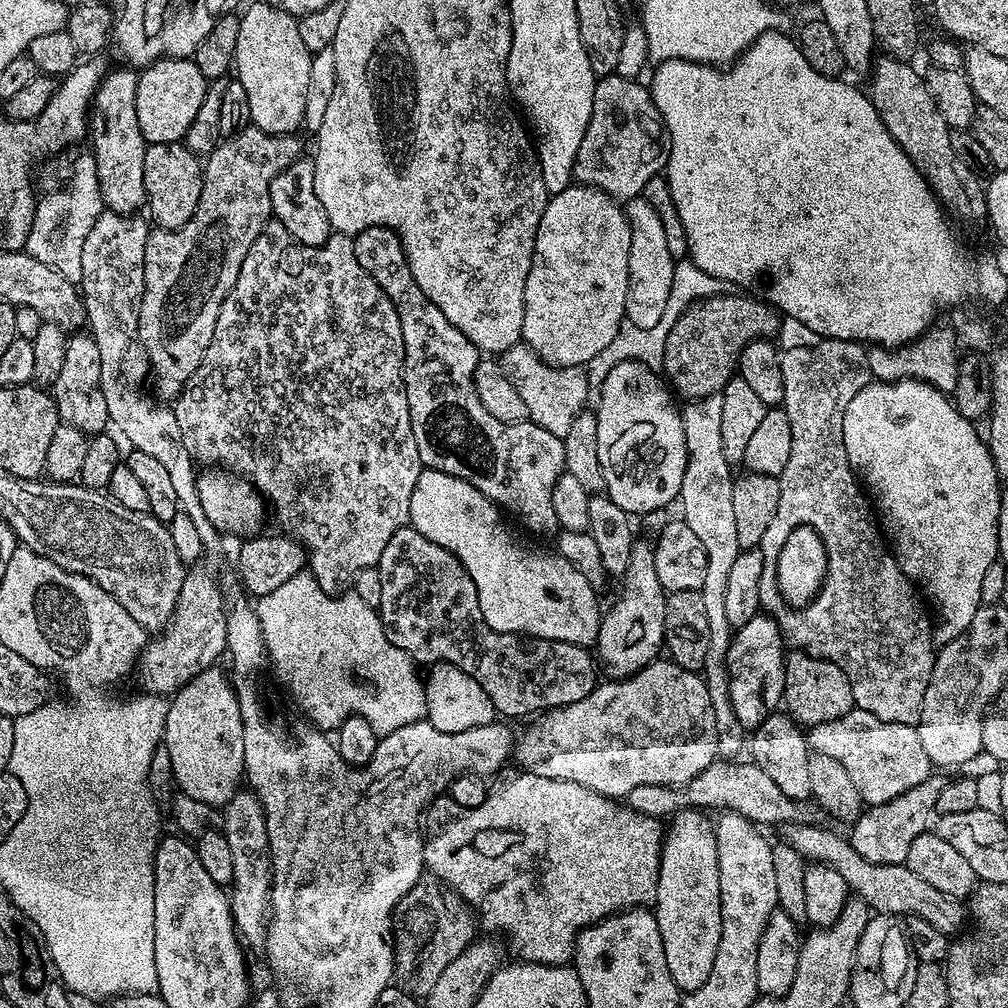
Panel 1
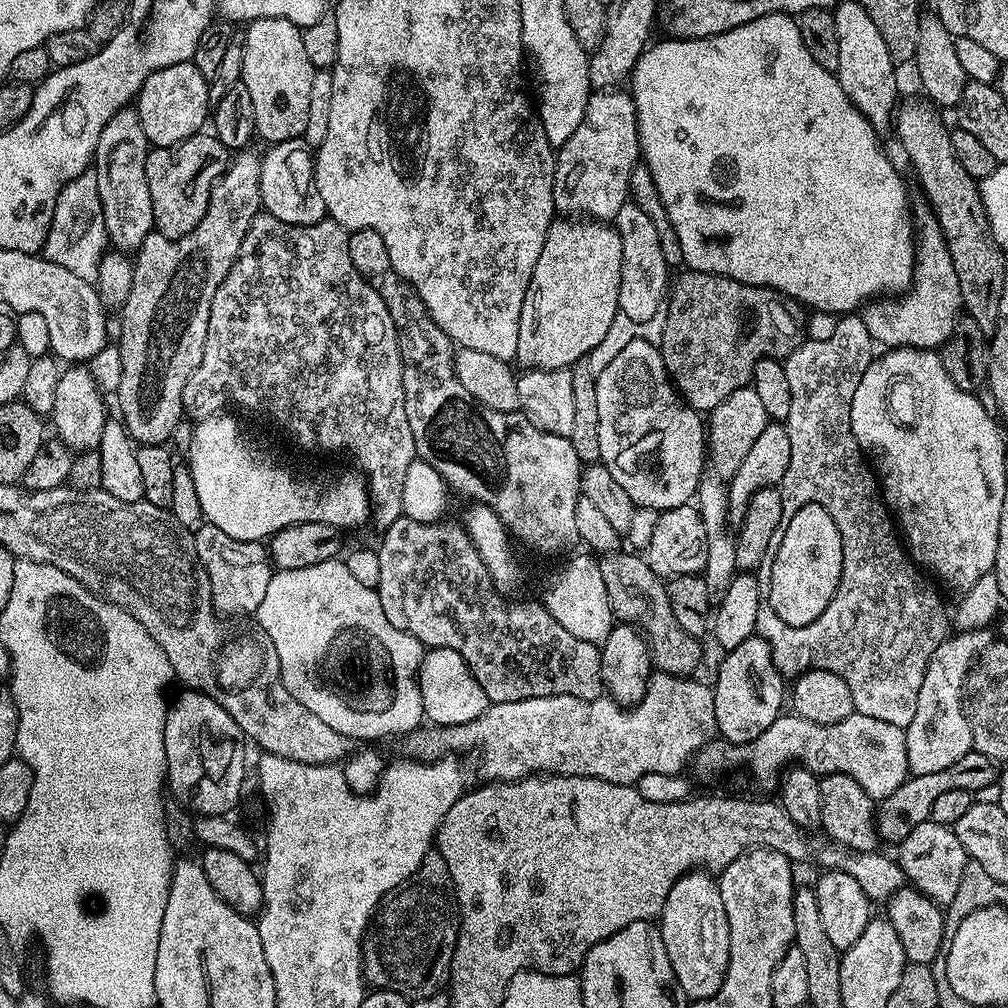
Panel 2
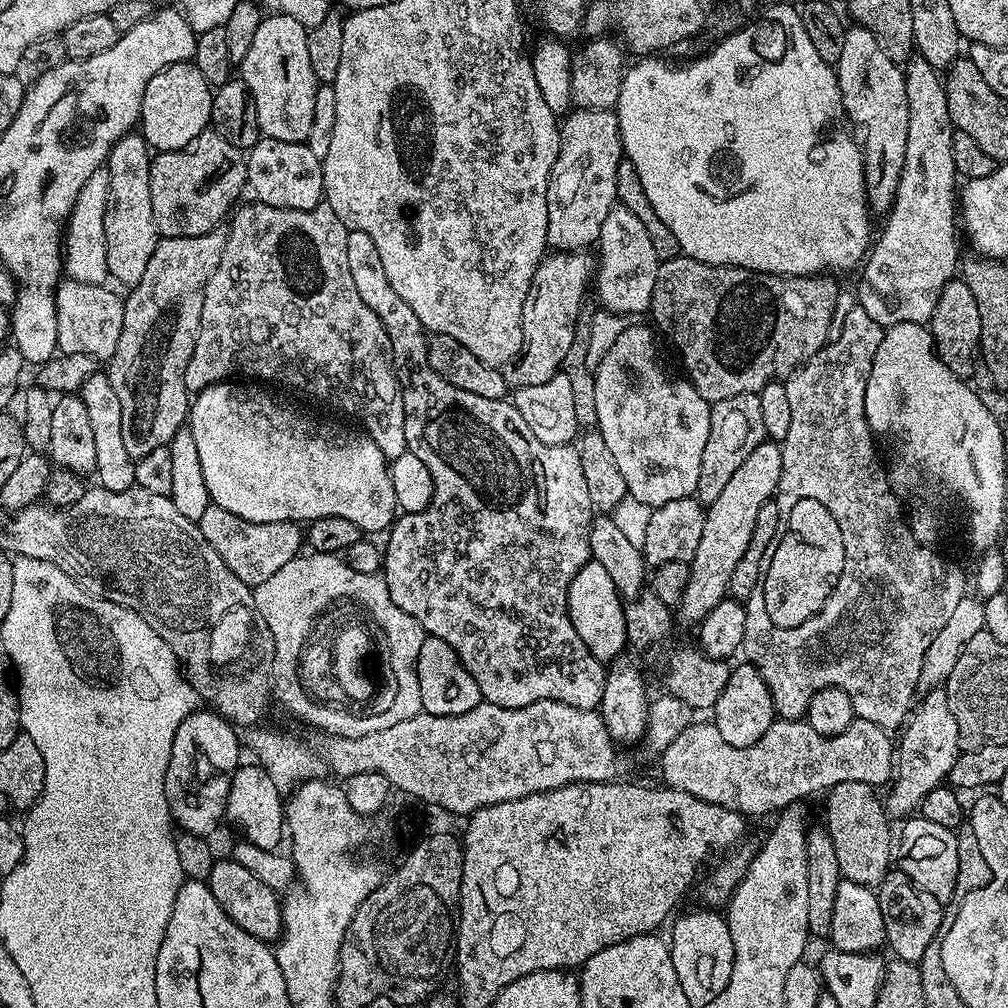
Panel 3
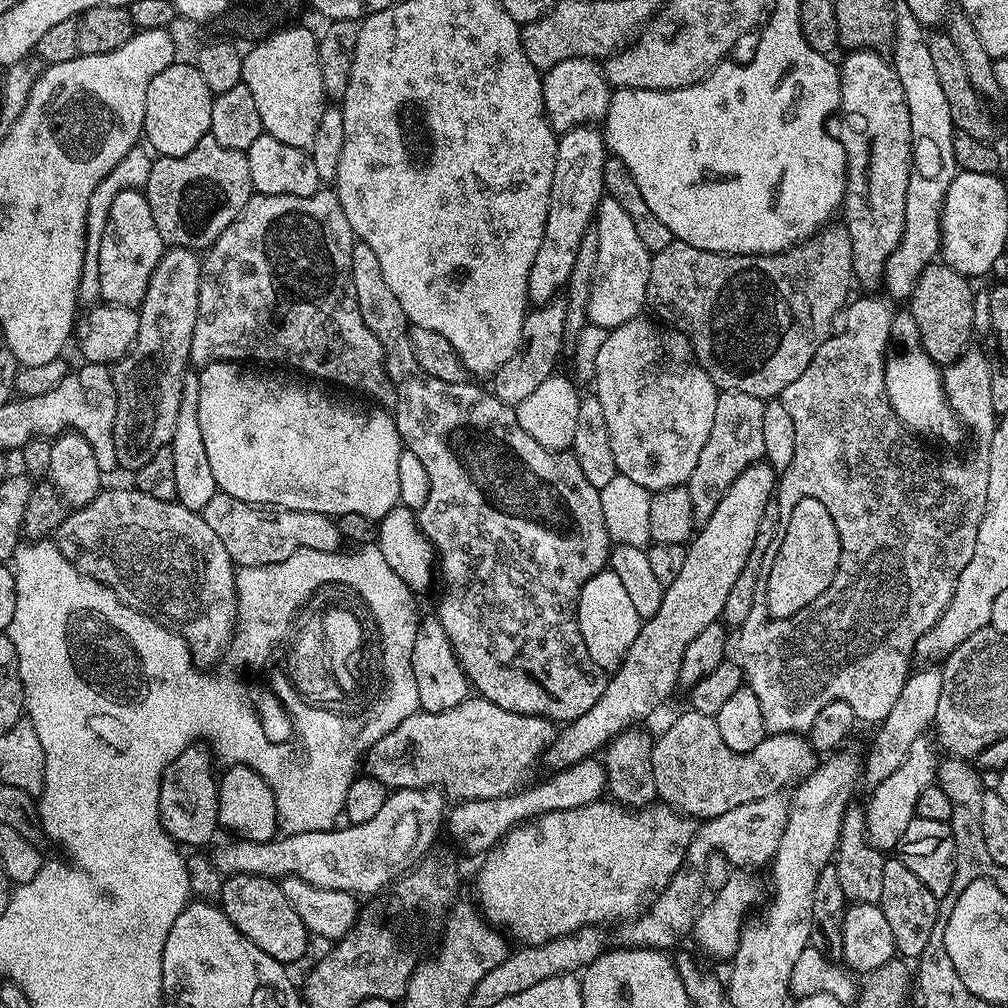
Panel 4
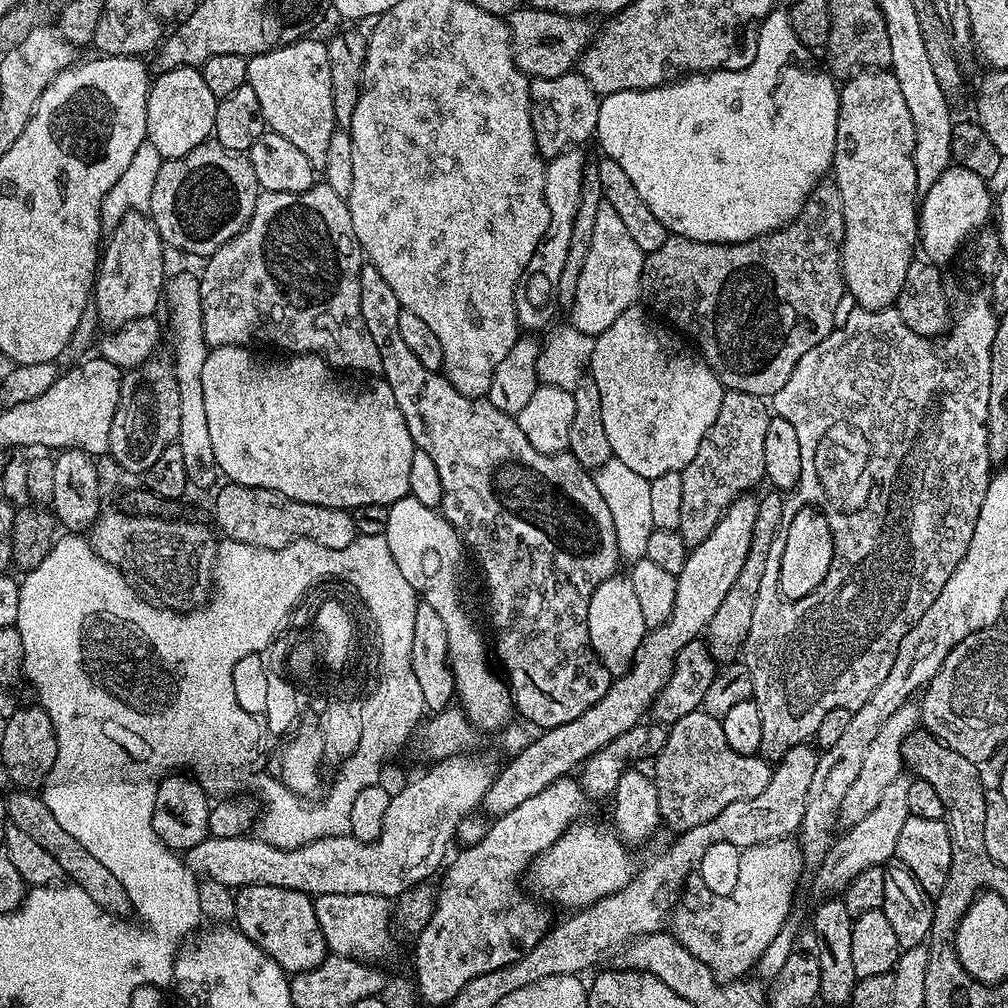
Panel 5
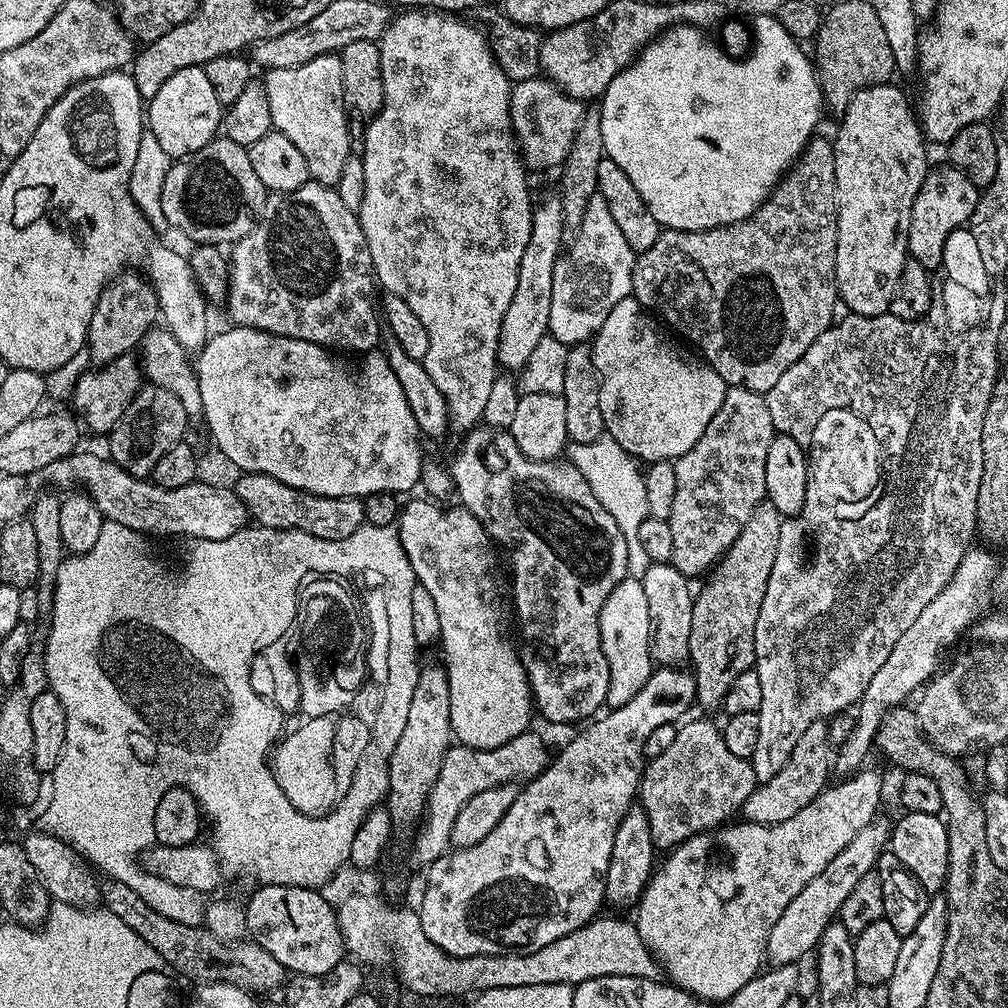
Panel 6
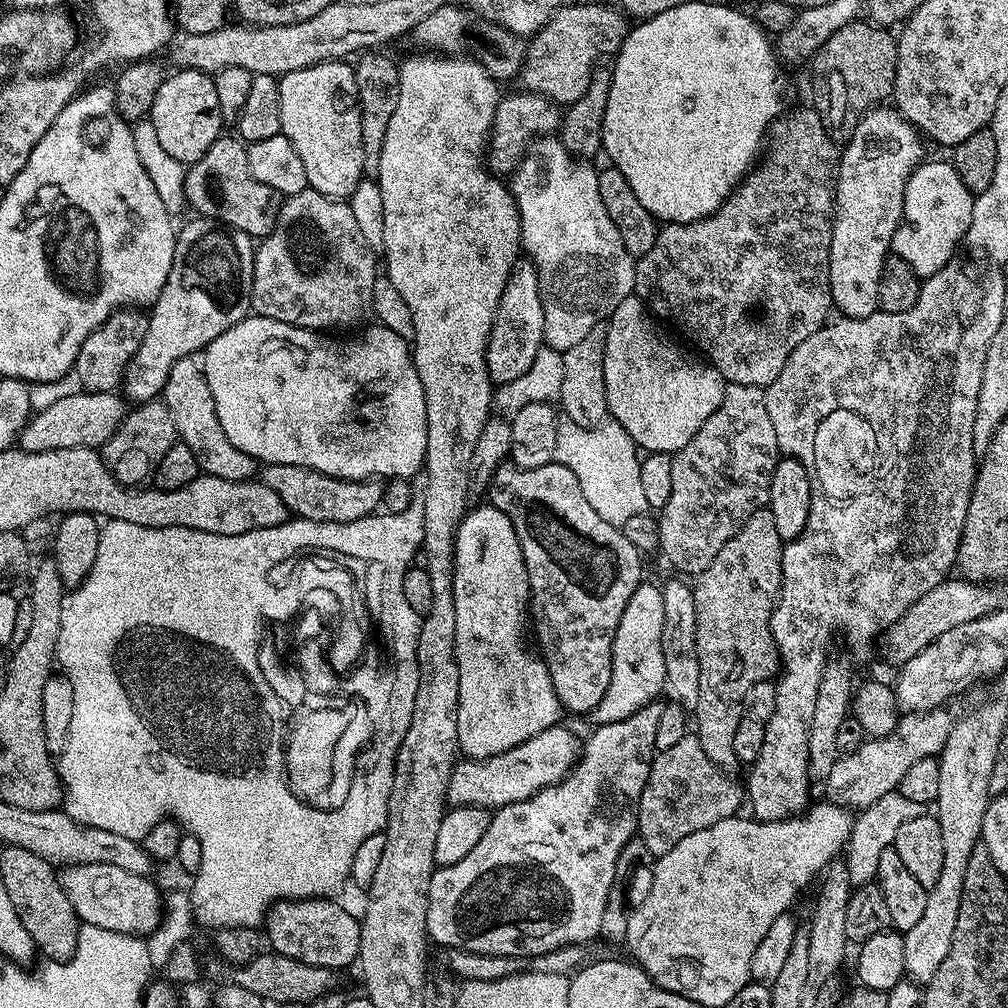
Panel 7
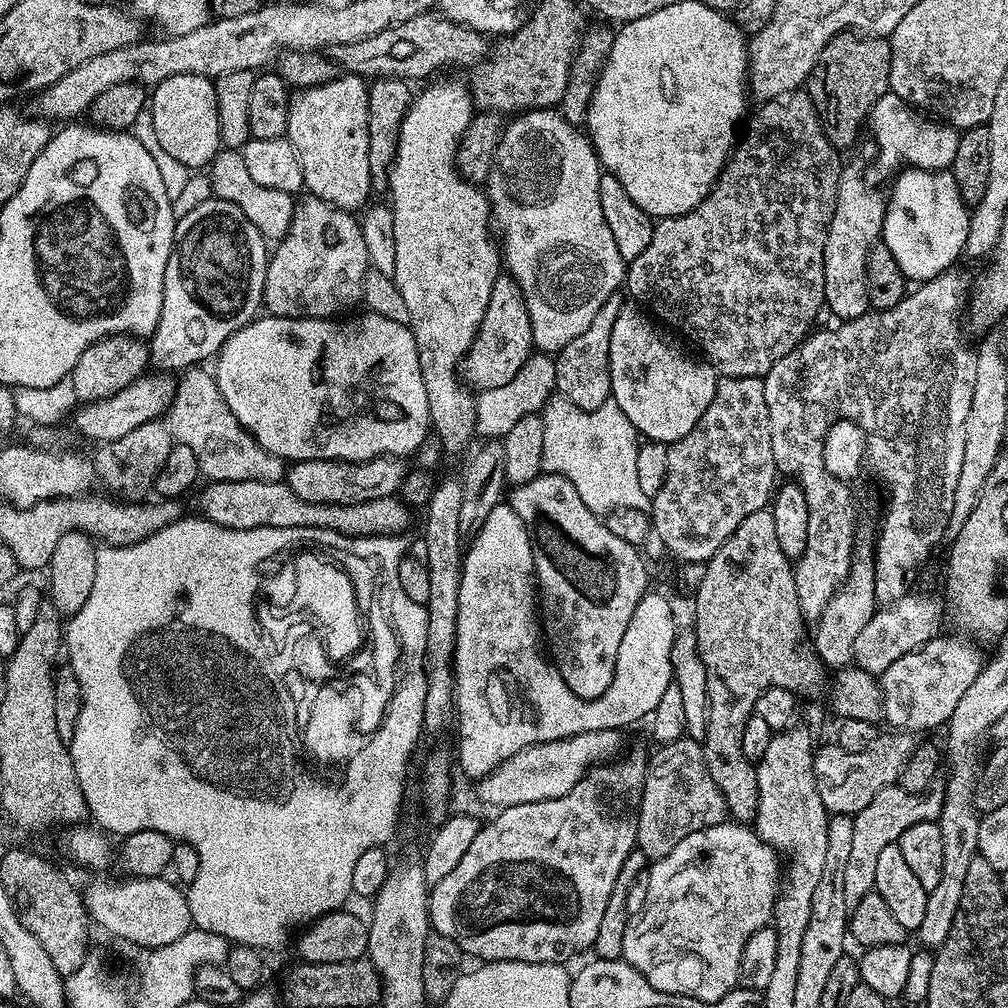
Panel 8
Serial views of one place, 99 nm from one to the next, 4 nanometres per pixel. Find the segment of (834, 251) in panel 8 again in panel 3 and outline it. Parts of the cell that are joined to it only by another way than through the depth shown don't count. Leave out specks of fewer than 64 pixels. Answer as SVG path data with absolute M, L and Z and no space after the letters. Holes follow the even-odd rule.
M859 26L849 27L847 31L845 31L844 41L842 42L842 58L838 58L838 62L834 67L836 70L836 81L840 87L843 115L848 115L849 122L860 131L858 143L860 151L864 153L864 193L868 196L869 209L871 209L873 213L880 212L880 214L886 214L892 209L892 203L896 197L898 178L902 174L902 166L906 158L906 130L910 130L910 106L906 102L906 82L904 81L903 67L899 64L895 64L890 58L886 58L886 53L883 52L882 46L878 46L878 38L874 38L874 34L870 34L870 30Z

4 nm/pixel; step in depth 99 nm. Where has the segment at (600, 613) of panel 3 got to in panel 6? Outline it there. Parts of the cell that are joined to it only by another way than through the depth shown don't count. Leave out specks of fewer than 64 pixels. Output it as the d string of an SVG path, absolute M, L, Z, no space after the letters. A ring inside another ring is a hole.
M625 576L610 592L610 598L602 606L600 615L600 637L606 662L610 666L610 690L606 701L609 709L626 706L634 694L646 686L654 671L652 655L652 627L650 609L646 606L646 590L642 590L642 580Z

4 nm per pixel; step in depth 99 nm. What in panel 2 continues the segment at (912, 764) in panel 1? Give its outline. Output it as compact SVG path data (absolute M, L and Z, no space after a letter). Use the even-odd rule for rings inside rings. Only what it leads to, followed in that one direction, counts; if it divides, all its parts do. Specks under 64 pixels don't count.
M851 712L842 722L819 724L806 722L795 714L782 714L758 738L750 744L729 744L723 738L714 738L694 757L694 768L700 776L720 776L739 764L749 764L752 776L764 788L775 789L782 773L793 764L817 776L850 774L874 802L894 794L910 773L906 762L906 738L904 729L882 722L882 718L870 718L861 712Z

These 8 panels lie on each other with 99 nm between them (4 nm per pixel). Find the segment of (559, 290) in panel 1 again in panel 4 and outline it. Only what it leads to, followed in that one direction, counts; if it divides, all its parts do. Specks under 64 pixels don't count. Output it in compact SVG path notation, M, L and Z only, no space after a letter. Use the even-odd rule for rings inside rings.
M563 299L551 300L548 304L533 307L528 315L524 317L522 326L522 342L520 348L501 366L500 369L490 377L490 391L502 402L513 406L520 404L522 398L528 397L531 392L546 378L550 378L557 371L556 363L560 360L560 350L564 346L566 333L564 323L566 322L566 306Z

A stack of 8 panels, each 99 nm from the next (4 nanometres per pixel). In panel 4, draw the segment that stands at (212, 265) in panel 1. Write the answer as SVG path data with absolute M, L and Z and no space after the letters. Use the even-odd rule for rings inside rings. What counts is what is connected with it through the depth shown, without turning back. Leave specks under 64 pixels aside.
M169 247L164 257L150 274L144 301L139 306L138 334L125 356L112 368L112 386L116 390L116 417L114 418L114 454L121 469L129 468L135 474L157 450L169 447L174 438L174 422L178 422L178 406L182 402L184 373L190 368L190 346L194 322L198 318L198 290L200 289L201 257L190 248Z

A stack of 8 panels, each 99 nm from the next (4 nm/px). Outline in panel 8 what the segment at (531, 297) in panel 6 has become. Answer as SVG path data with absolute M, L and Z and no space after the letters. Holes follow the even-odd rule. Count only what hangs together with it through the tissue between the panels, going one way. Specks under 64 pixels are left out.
M502 274L494 282L494 290L490 290L490 302L486 306L482 322L478 326L476 336L472 340L467 354L461 361L461 375L465 383L481 391L506 385L507 382L510 382L510 379L518 374L518 370L522 368L531 356L534 350L532 340L533 334L530 330L530 314L526 310L524 295L520 293L518 282L513 276Z

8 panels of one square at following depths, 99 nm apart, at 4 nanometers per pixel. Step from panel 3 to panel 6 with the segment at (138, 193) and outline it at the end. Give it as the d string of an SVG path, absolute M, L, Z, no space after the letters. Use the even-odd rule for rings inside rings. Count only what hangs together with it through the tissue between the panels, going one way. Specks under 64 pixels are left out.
M125 270L114 277L102 290L94 306L94 314L88 323L86 347L91 363L103 366L114 358L129 355L143 340L148 329L157 323L156 315L161 315L160 300L156 289L147 279L144 280L136 270Z

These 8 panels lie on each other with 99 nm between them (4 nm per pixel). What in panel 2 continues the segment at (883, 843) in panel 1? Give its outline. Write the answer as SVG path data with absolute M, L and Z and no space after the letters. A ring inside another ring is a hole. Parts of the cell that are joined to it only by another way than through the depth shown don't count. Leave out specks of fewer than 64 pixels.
M975 750L958 758L958 762L953 762L951 766L946 766L946 770L938 770L935 774L909 775L908 779L902 782L902 786L894 790L894 794L876 804L876 835L881 841L889 840L892 846L899 845L900 841L906 838L906 834L914 830L914 826L928 819L930 806L934 806L938 794L949 790L966 790L974 794L986 786L997 783L997 780L997 761Z

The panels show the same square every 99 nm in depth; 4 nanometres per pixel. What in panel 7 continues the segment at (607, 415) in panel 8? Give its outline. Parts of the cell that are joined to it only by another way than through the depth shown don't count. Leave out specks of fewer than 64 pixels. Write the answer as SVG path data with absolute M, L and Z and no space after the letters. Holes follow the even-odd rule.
M561 419L558 438L554 441L554 454L555 463L573 472L582 486L582 494L586 494L586 502L590 502L590 506L594 506L595 512L606 518L606 522L622 526L626 518L649 511L640 477L642 456L621 424L605 422L597 428L583 428L572 420Z

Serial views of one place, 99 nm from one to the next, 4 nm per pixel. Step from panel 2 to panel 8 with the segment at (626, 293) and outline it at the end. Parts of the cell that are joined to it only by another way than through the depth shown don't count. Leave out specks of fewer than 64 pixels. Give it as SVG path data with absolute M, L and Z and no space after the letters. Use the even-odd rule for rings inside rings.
M529 110L519 113L515 118L509 120L512 121L509 124L507 121L506 127L500 133L500 144L496 147L496 159L486 177L486 195L492 206L492 219L495 227L498 229L499 235L500 232L504 235L504 244L502 240L503 267L506 269L507 275L513 276L518 282L520 293L524 295L526 310L530 314L532 343L539 351L555 354L564 349L566 342L578 338L578 334L582 334L582 330L586 330L586 326L590 326L594 314L598 314L598 310L602 310L602 306L611 296L621 291L626 280L626 262L622 258L622 254L618 254L618 245L615 244L614 237L610 234L610 226L606 226L606 218L602 214L602 201L598 198L598 182L602 175L602 165L599 158L596 157L596 150L592 147L591 139L577 125L564 120L561 113L556 110Z

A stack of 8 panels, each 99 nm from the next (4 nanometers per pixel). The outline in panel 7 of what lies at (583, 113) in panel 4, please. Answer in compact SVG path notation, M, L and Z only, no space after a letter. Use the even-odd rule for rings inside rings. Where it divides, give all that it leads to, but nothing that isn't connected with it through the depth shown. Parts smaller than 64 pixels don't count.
M517 90L513 96L501 95L494 110L494 122L486 145L488 171L493 174L511 174L517 164L524 159L524 154L533 143L534 137L537 134L555 133L561 124L561 109L542 94Z

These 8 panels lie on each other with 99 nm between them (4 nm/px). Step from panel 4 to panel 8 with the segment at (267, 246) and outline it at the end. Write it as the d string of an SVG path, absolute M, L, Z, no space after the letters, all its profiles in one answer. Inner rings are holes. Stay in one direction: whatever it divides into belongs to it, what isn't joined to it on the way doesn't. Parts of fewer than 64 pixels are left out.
M311 194L305 197L297 203L290 230L271 249L263 307L270 316L336 318L361 303L362 282L370 267L366 238L362 238L360 220L349 209Z

